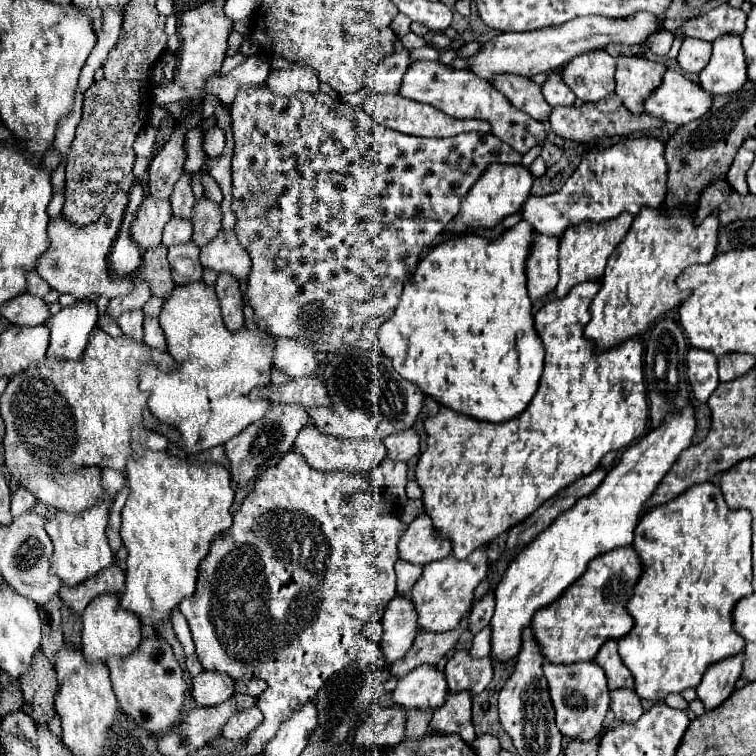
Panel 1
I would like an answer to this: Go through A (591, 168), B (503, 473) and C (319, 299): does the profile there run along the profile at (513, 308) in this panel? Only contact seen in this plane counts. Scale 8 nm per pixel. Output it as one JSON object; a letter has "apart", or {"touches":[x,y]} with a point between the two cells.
{"A":{"touches":[530,223]},"B":{"touches":[531,399]},"C":{"touches":[410,280]}}

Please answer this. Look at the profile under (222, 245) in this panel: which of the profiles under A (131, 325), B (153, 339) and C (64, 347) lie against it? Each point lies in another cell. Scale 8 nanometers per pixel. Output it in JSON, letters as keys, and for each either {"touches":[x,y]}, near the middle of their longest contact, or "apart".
{"A":"apart","B":"apart","C":"apart"}

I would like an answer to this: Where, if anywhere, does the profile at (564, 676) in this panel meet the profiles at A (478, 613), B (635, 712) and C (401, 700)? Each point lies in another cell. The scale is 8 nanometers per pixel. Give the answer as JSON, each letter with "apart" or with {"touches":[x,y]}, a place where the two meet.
{"A":"apart","B":{"touches":[609,700]},"C":"apart"}

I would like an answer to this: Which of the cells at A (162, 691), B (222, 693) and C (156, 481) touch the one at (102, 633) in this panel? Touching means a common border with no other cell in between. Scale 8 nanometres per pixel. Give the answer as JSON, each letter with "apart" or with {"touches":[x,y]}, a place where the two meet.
{"A":{"touches":[124,656]},"B":"apart","C":{"touches":[129,610]}}

